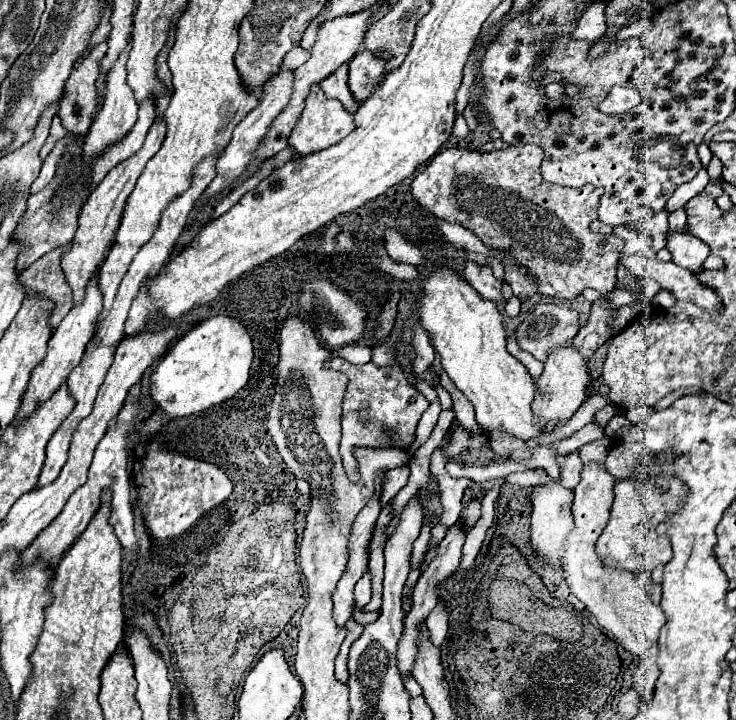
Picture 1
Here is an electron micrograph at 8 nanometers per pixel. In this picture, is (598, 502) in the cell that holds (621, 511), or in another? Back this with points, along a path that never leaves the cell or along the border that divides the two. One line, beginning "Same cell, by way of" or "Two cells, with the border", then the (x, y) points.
Two cells, with the border (618, 480), (614, 486), (614, 501), (611, 507), (609, 522), (595, 545), (598, 558), (601, 558), (601, 561), (604, 563)

